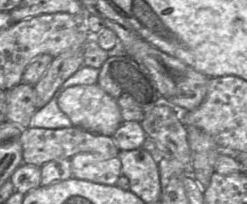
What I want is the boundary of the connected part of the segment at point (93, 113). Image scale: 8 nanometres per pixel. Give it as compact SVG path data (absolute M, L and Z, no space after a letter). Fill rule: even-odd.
M98 83L67 88L59 96L58 106L70 119L72 127L82 128L95 134L112 136L123 122L115 99L107 94Z

